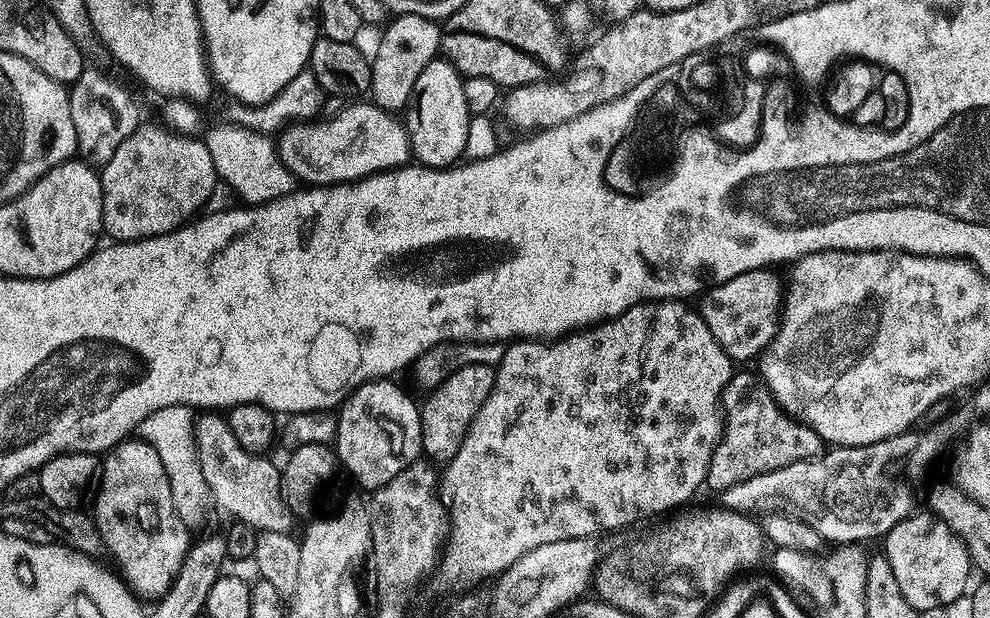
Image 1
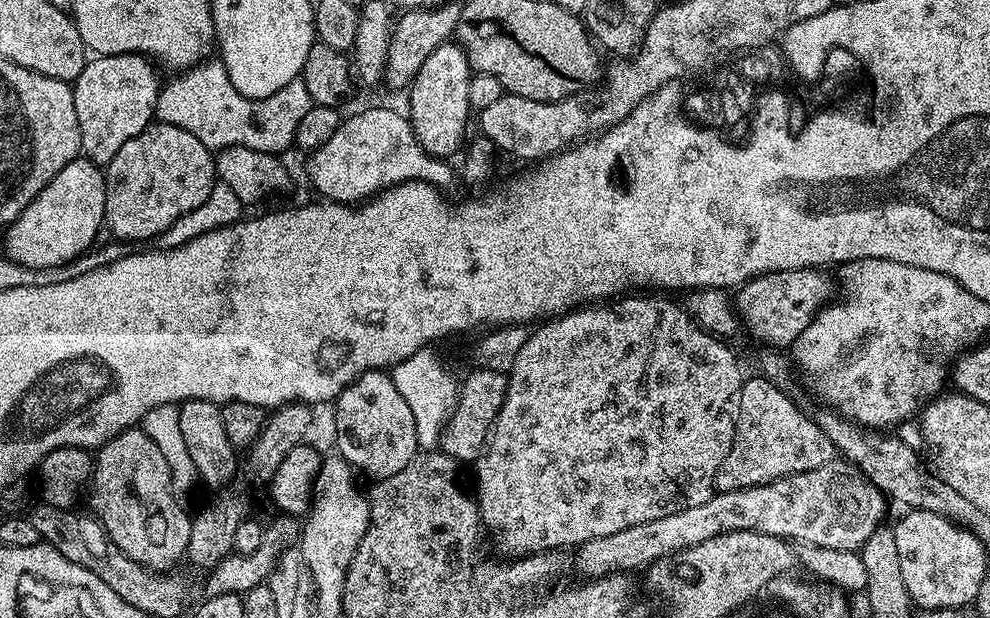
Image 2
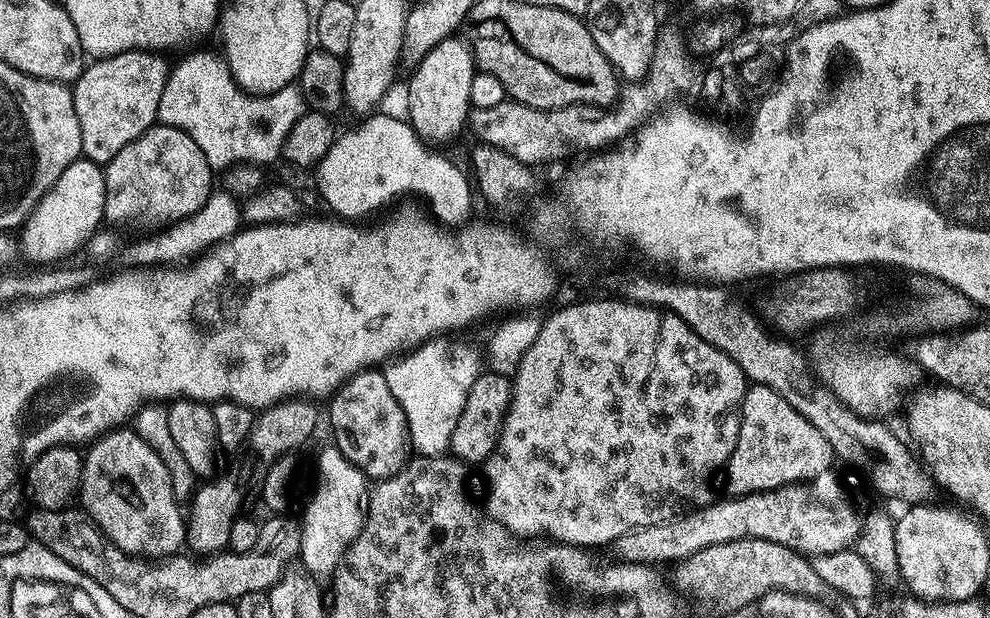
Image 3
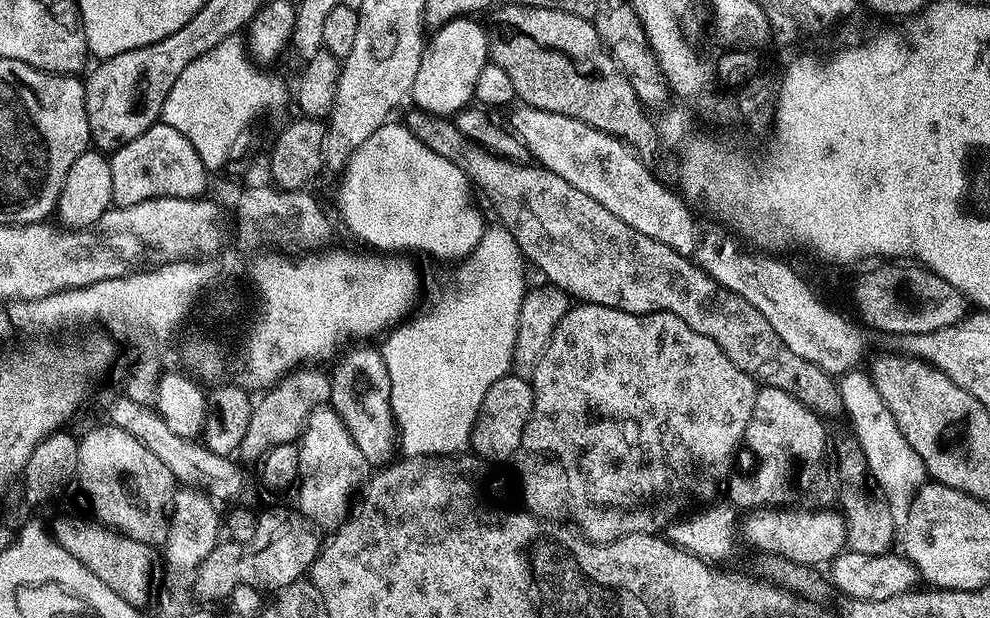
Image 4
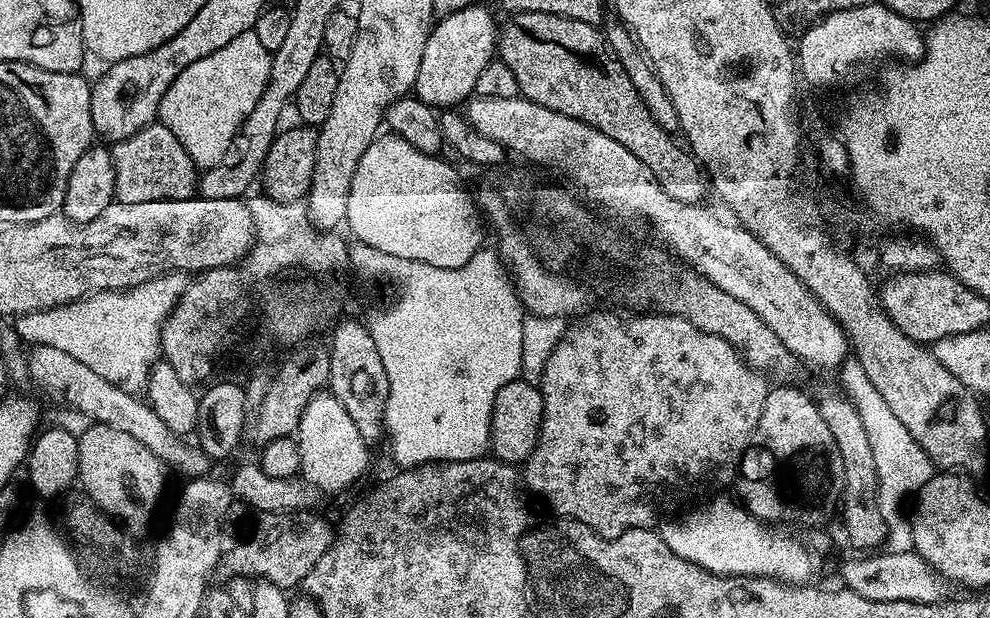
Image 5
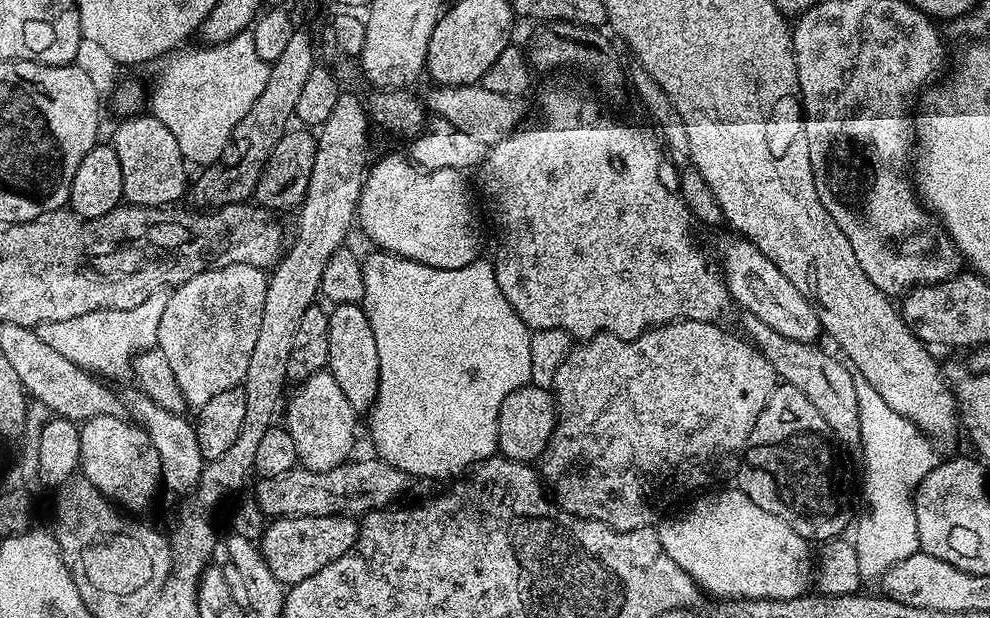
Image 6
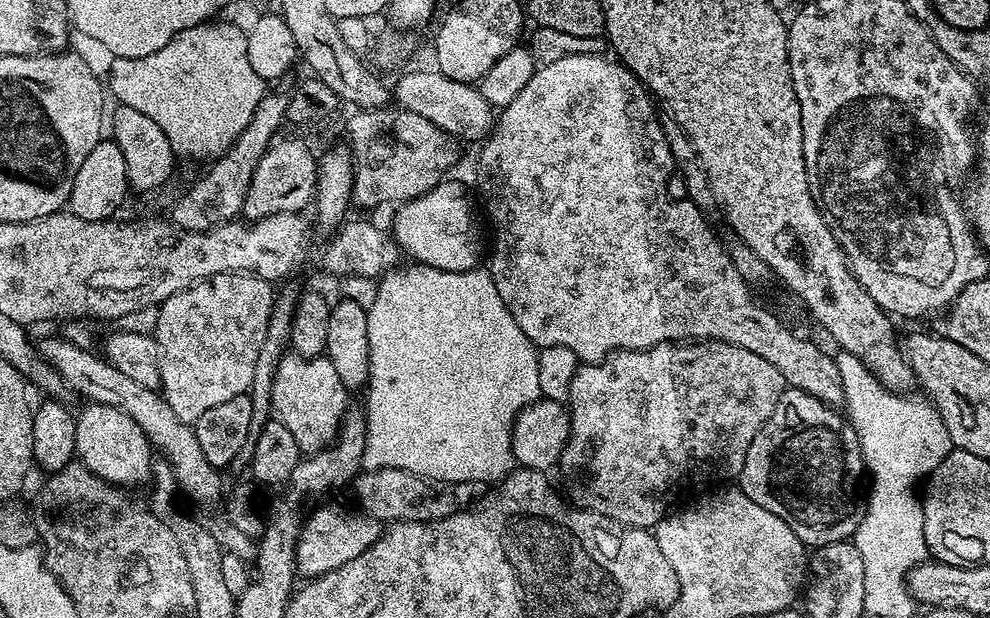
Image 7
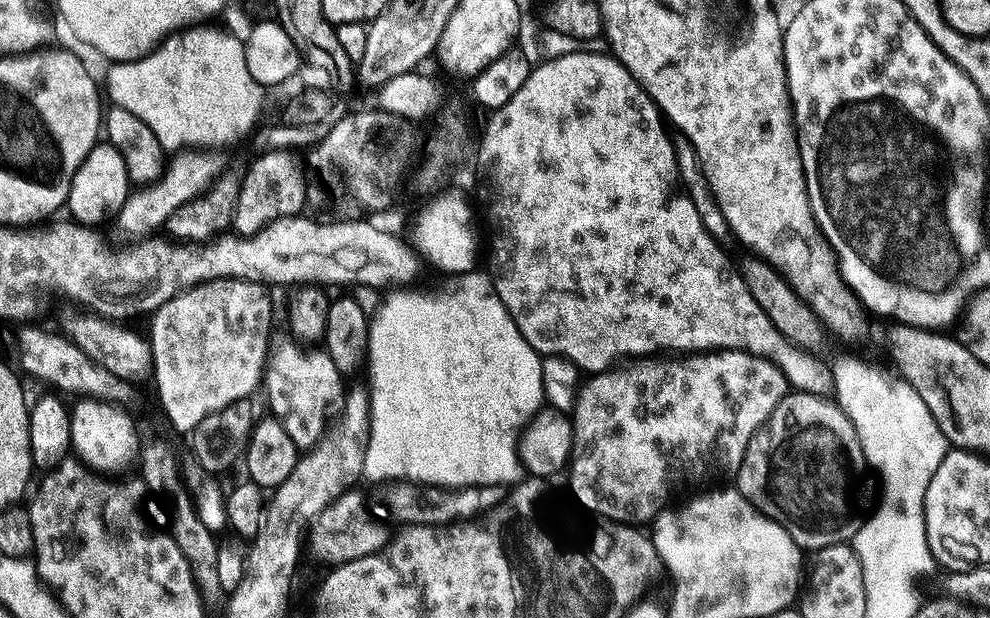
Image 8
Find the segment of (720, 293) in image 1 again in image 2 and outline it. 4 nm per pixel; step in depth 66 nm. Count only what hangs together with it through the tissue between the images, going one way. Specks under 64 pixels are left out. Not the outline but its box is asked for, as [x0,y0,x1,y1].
[734,267,834,346]

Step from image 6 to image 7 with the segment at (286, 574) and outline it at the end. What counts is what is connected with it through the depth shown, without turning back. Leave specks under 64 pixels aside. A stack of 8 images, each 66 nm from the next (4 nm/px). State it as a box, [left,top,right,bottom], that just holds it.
[296,506,381,578]

